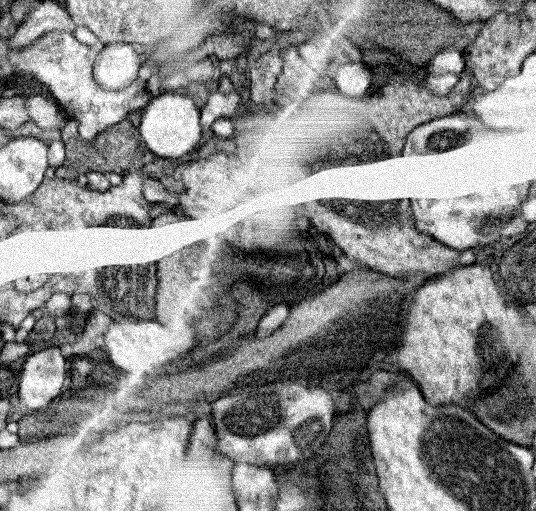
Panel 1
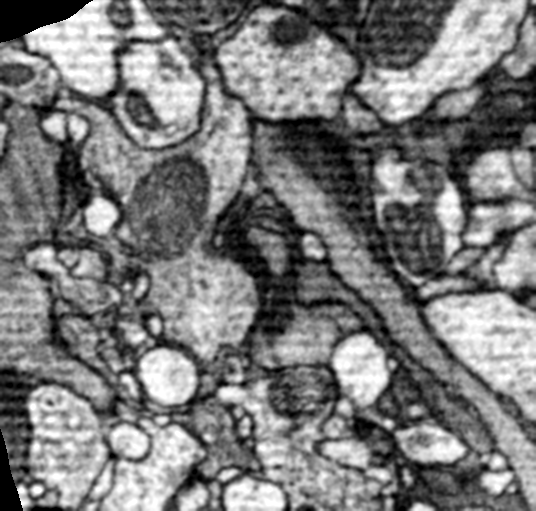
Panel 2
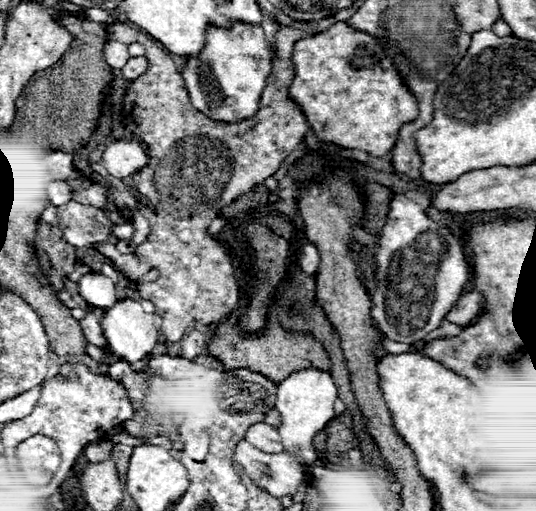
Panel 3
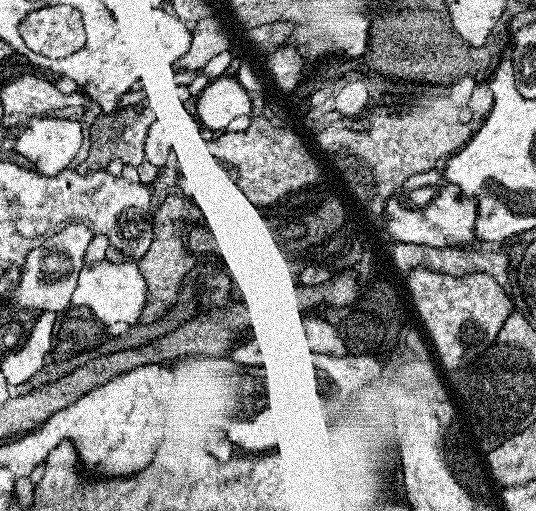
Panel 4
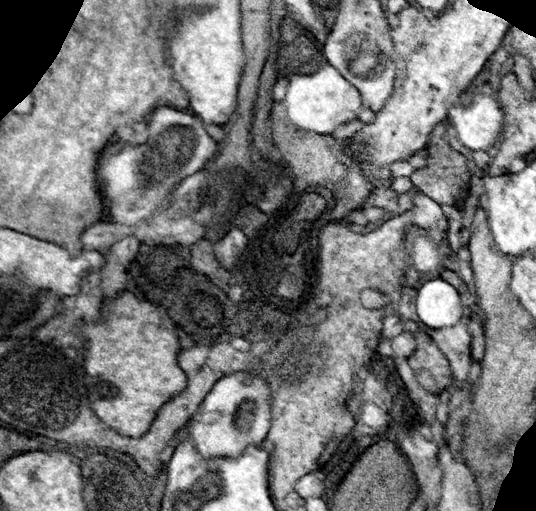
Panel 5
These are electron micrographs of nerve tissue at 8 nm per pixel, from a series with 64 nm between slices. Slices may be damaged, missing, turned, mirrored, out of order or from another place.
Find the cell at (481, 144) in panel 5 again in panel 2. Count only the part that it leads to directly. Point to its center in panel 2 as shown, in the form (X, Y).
(256, 508)

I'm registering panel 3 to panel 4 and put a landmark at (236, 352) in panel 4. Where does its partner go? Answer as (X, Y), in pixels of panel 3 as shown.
(364, 288)

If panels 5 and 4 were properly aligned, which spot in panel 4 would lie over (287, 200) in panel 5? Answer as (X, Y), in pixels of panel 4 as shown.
(209, 265)

